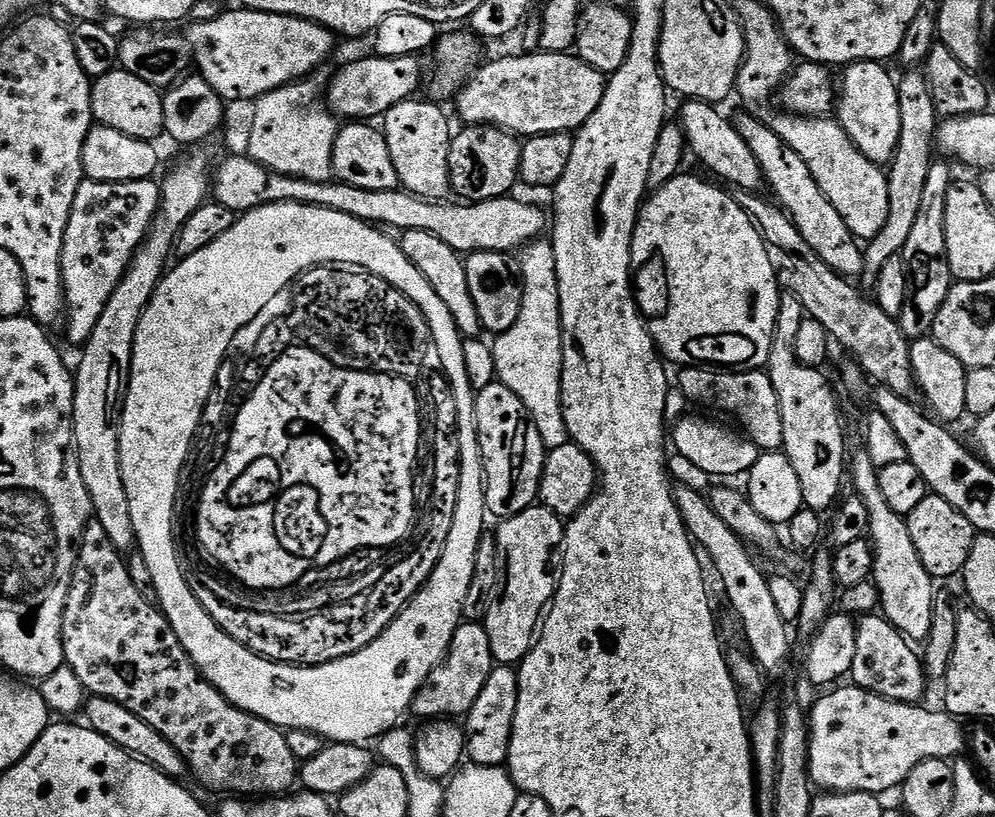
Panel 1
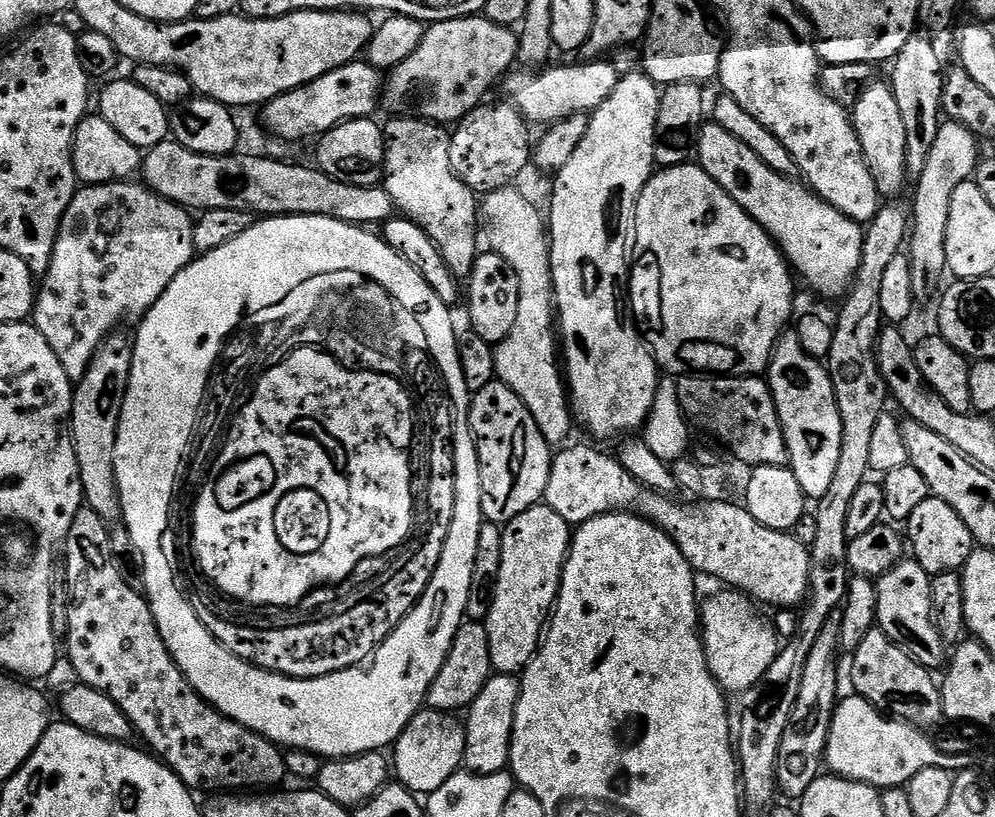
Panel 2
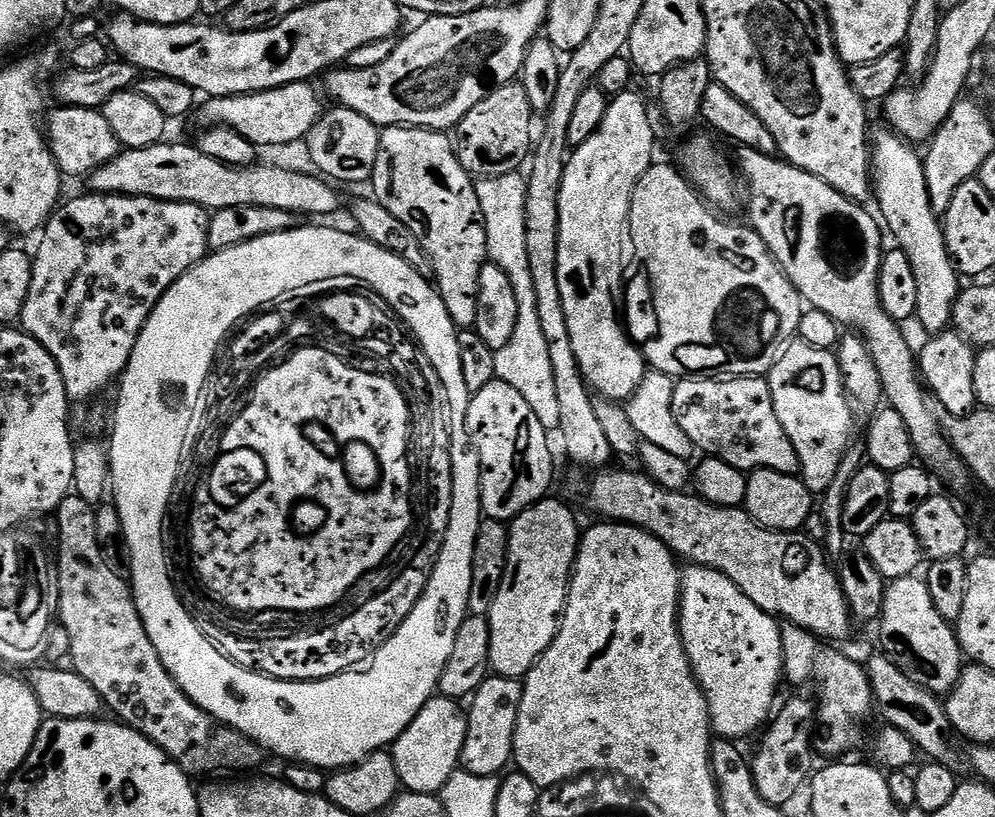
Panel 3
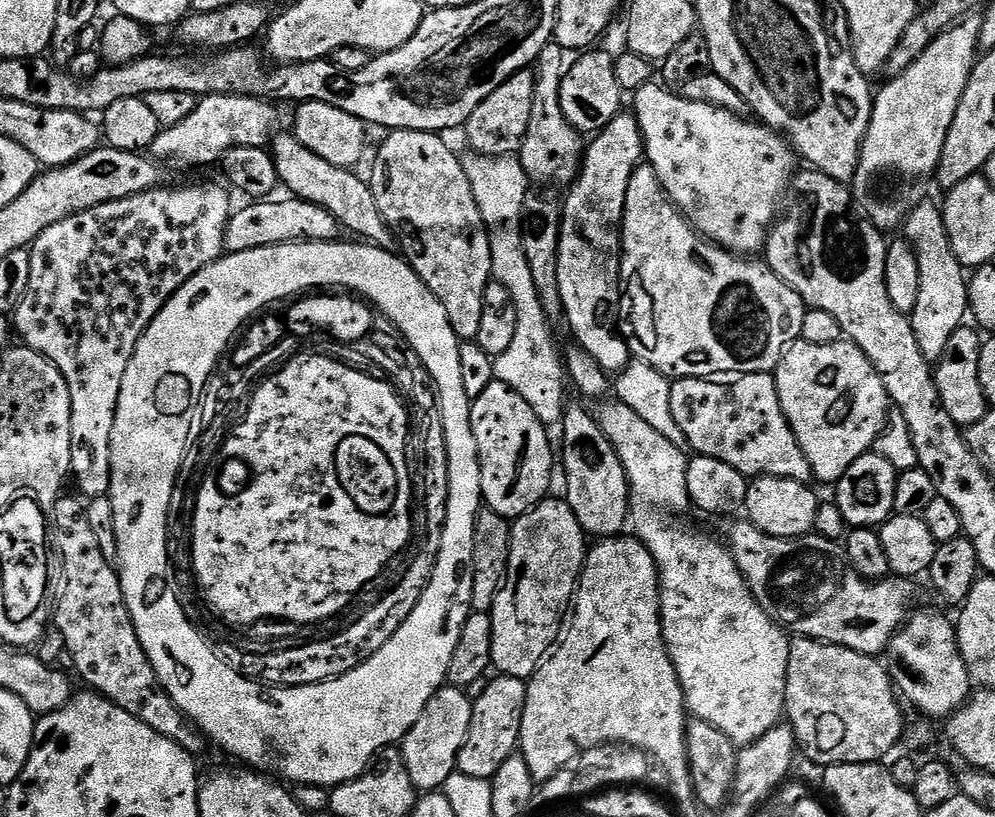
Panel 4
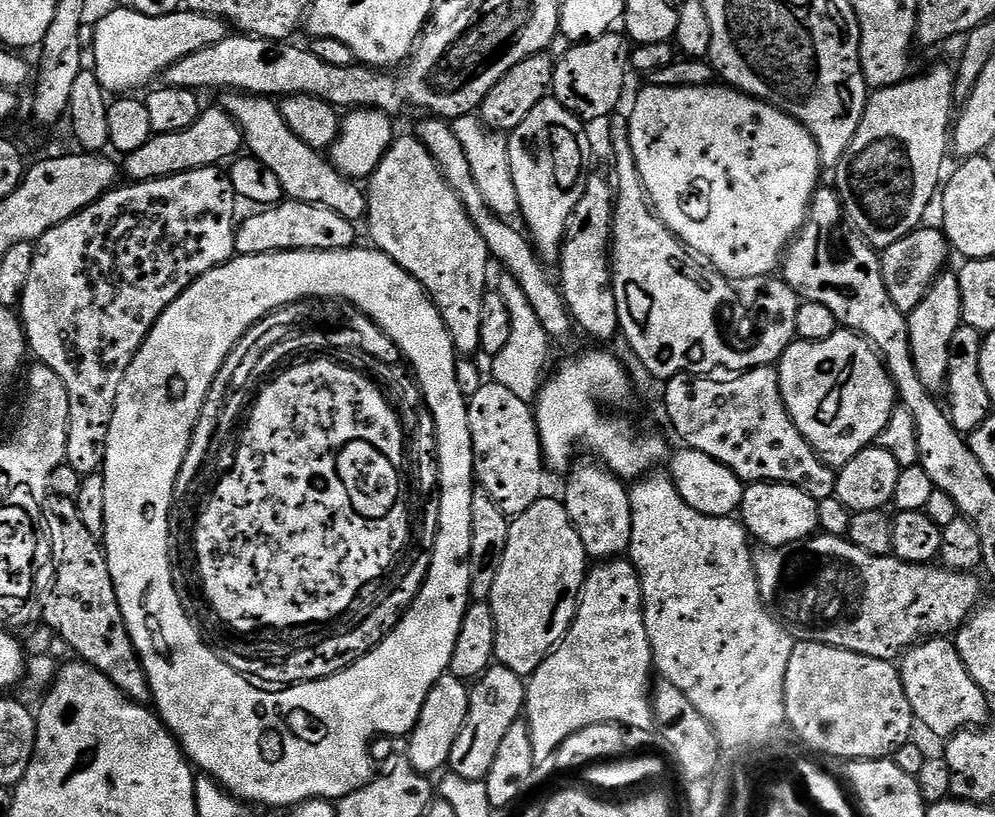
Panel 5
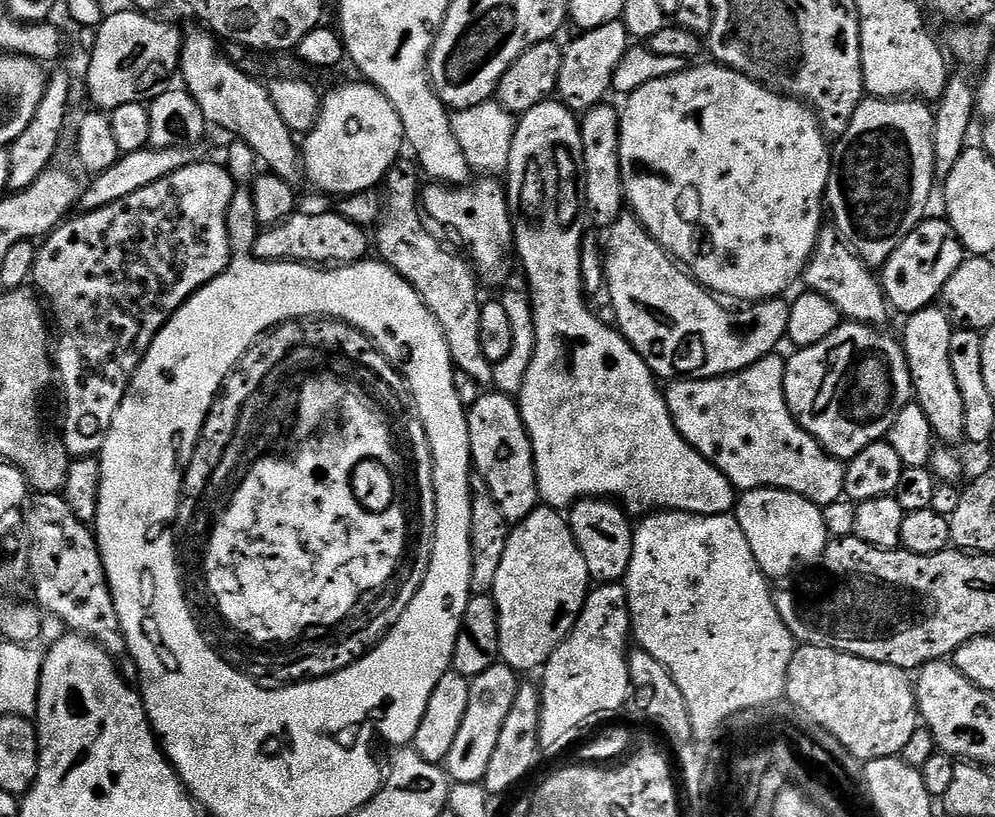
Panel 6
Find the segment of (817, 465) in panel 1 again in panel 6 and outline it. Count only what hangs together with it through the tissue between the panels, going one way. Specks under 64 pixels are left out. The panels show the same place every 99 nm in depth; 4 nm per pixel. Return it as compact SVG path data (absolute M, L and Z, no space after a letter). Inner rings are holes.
M844 322L840 327L834 330L834 334L830 334L830 338L822 338L822 342L818 342L809 348L802 348L793 351L793 356L787 357L784 366L784 397L788 403L788 408L792 412L792 417L796 419L804 429L810 433L816 441L818 441L830 455L838 460L850 461L853 460L859 452L866 450L866 446L883 441L888 435L890 426L894 426L894 418L898 418L898 414L902 414L902 410L913 399L912 391L912 375L908 369L908 359L904 353L904 345L899 339L896 340L892 336L887 336L886 333L880 332L879 327L871 324L861 324L859 322Z

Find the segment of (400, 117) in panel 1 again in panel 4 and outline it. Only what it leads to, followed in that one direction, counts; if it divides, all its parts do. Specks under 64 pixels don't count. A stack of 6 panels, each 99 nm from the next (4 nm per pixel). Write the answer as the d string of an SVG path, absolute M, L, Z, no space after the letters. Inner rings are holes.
M392 130L385 136L388 137L376 152L370 175L374 202L386 226L395 236L403 259L408 261L421 282L432 291L434 298L442 302L442 310L446 310L446 318L450 318L454 334L462 342L475 340L482 319L482 294L492 280L490 238L484 229L478 202L474 202L470 182L460 165L460 156L452 153L444 141L445 137L435 132Z

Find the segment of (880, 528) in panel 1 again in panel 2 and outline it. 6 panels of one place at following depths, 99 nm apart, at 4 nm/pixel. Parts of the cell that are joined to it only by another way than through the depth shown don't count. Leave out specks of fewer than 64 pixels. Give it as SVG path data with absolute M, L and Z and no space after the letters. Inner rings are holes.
M905 558L895 564L885 576L875 581L876 623L879 631L885 632L894 643L901 644L922 666L937 670L945 667L946 645L932 617L931 585L932 577L922 570L922 566L918 566L916 560Z

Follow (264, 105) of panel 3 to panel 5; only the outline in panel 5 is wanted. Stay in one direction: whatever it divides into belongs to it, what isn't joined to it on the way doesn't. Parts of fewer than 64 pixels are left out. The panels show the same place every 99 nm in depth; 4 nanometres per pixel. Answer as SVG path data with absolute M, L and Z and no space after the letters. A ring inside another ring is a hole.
M220 106L205 107L200 117L190 126L186 126L186 130L153 135L152 139L146 142L146 146L138 146L138 150L127 153L123 157L122 168L123 171L124 168L128 171L127 179L132 182L161 180L190 170L223 165L223 160L231 161L244 147L244 134L229 112L225 112Z

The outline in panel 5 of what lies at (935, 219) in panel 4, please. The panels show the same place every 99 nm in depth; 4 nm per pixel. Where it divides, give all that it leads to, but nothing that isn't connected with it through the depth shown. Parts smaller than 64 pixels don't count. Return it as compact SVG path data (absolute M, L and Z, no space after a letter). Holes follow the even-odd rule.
M945 270L936 277L935 284L918 302L914 311L907 313L908 337L912 347L914 366L918 370L918 378L922 378L922 386L933 394L945 391L948 383L948 363L950 354L950 338L954 338L954 330L961 326L960 318L960 278L955 271Z

